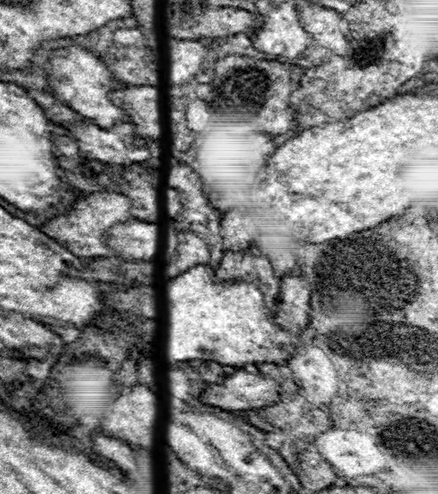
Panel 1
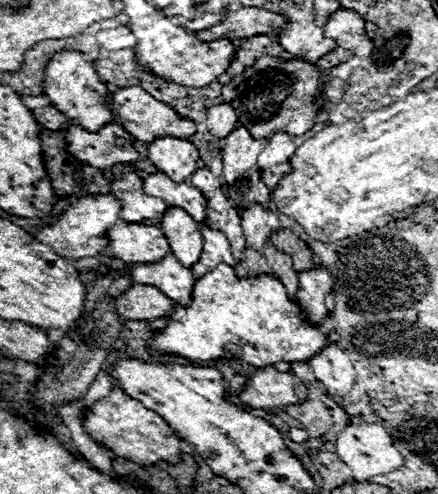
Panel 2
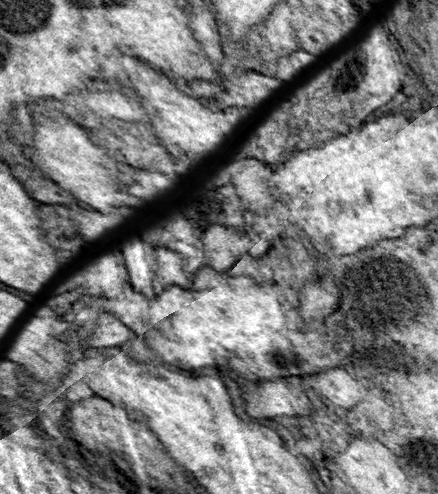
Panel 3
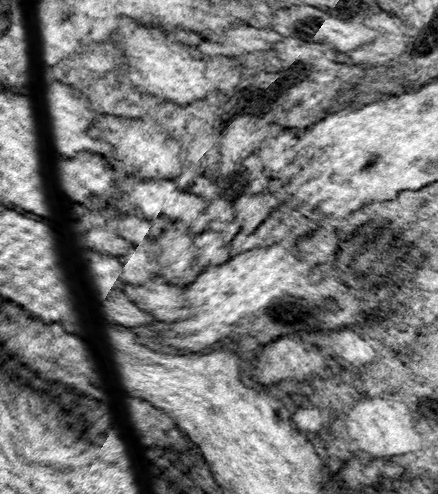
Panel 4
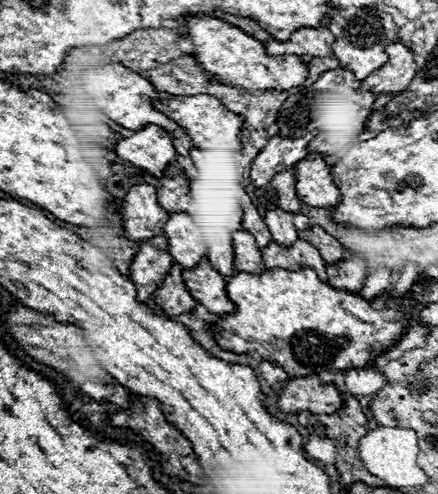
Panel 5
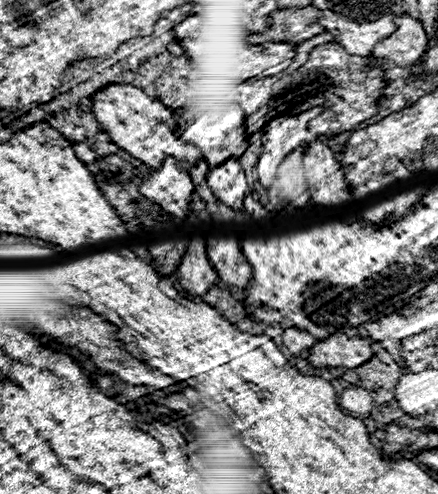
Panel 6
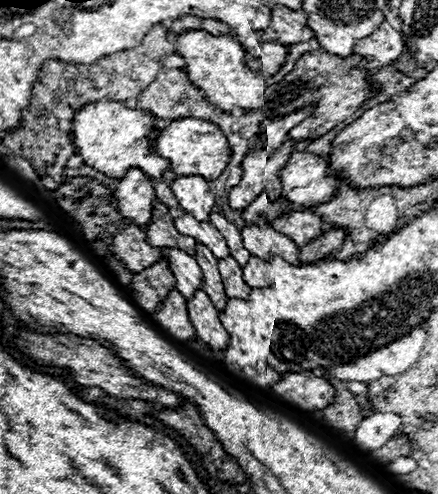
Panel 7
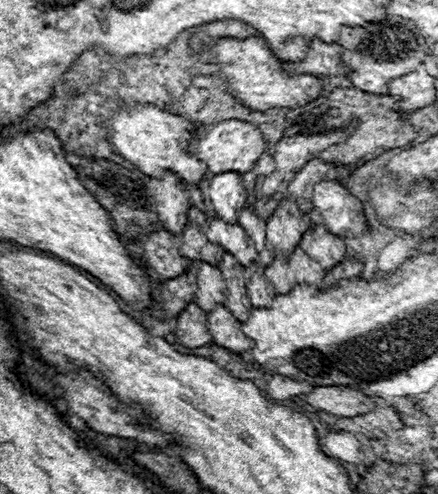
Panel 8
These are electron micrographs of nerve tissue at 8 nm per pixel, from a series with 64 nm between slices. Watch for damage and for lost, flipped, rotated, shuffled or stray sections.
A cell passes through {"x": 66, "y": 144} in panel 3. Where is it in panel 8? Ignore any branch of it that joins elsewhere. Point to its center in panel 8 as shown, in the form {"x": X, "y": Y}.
{"x": 157, "y": 142}

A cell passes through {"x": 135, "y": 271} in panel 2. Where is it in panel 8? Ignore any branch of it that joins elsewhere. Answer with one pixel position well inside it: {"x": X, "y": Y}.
{"x": 226, "y": 328}

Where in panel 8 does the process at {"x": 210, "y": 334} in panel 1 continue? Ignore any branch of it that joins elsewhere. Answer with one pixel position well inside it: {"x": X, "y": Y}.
{"x": 356, "y": 335}

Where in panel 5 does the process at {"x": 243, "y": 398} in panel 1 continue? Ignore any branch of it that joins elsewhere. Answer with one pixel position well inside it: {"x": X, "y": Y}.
{"x": 303, "y": 394}

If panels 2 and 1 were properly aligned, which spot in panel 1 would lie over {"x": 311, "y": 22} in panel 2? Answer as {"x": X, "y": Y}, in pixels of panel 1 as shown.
{"x": 293, "y": 22}

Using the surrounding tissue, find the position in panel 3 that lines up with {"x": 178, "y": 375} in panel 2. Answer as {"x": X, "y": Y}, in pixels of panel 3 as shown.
{"x": 161, "y": 388}

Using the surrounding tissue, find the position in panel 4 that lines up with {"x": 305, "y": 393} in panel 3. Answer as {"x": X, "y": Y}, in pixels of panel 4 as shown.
{"x": 308, "y": 352}

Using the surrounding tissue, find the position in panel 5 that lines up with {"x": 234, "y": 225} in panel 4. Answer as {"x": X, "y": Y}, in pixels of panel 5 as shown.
{"x": 261, "y": 237}

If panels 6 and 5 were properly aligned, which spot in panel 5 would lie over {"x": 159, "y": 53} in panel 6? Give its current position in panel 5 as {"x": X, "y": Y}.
{"x": 173, "y": 49}

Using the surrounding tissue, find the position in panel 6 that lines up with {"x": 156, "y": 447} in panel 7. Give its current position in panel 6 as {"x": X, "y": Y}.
{"x": 167, "y": 434}

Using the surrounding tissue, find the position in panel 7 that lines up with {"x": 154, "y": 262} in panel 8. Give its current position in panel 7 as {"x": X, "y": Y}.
{"x": 129, "y": 255}

